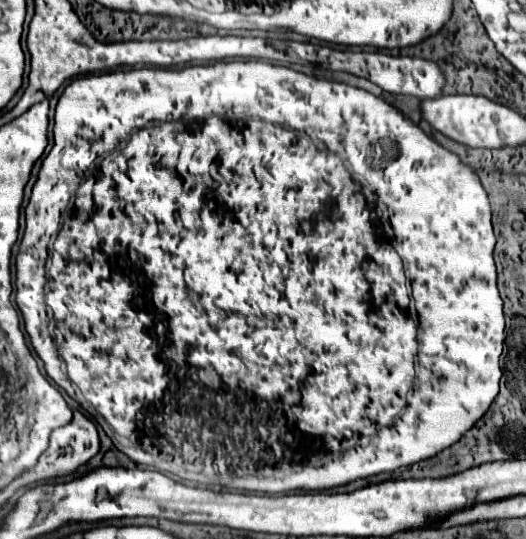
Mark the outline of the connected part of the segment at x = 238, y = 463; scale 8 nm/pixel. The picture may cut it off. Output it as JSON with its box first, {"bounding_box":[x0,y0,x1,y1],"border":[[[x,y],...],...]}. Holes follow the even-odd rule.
{"bounding_box":[16,58,504,494],"border":[[[224,58],[207,64],[170,68],[121,67],[68,79],[73,80],[56,106],[54,148],[40,166],[38,180],[26,206],[26,232],[16,254],[16,304],[24,316],[32,346],[44,362],[48,378],[94,416],[92,418],[104,428],[120,452],[138,464],[204,486],[220,484],[226,488],[268,494],[284,494],[300,488],[326,490],[432,458],[458,442],[486,414],[498,394],[502,378],[500,356],[504,348],[504,314],[492,260],[496,238],[490,224],[492,212],[488,194],[476,170],[462,162],[458,154],[428,136],[398,108],[366,90],[342,82],[320,80],[262,60]],[[274,126],[298,130],[300,136],[288,136],[286,132],[282,140]],[[342,160],[350,170],[348,166],[344,168]],[[354,176],[364,178],[374,190]],[[380,202],[388,206],[390,218],[380,208]],[[278,220],[292,220],[296,226],[266,226],[266,222]],[[390,222],[390,234],[380,232],[380,228],[376,232],[376,226],[390,226]],[[57,233],[44,290],[45,302],[42,302],[48,240]],[[407,278],[412,284],[414,306],[418,306],[418,324],[408,308]],[[46,304],[54,316],[52,338],[48,332]],[[62,364],[66,375],[58,371]]]}

